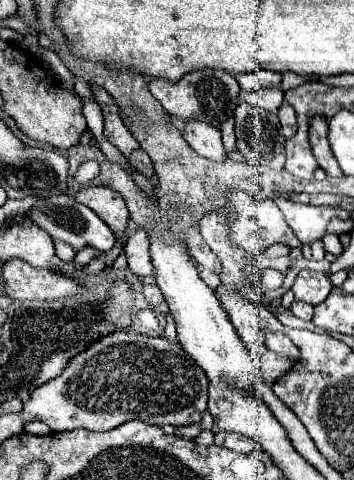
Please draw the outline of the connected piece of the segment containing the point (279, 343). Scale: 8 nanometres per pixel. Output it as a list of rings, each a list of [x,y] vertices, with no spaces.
[[[263,330],[265,334],[265,340],[267,340],[267,348],[269,350],[275,350],[275,352],[283,352],[287,354],[291,360],[299,360],[299,350],[293,346],[293,342],[289,342],[289,338],[281,332],[267,332]]]

